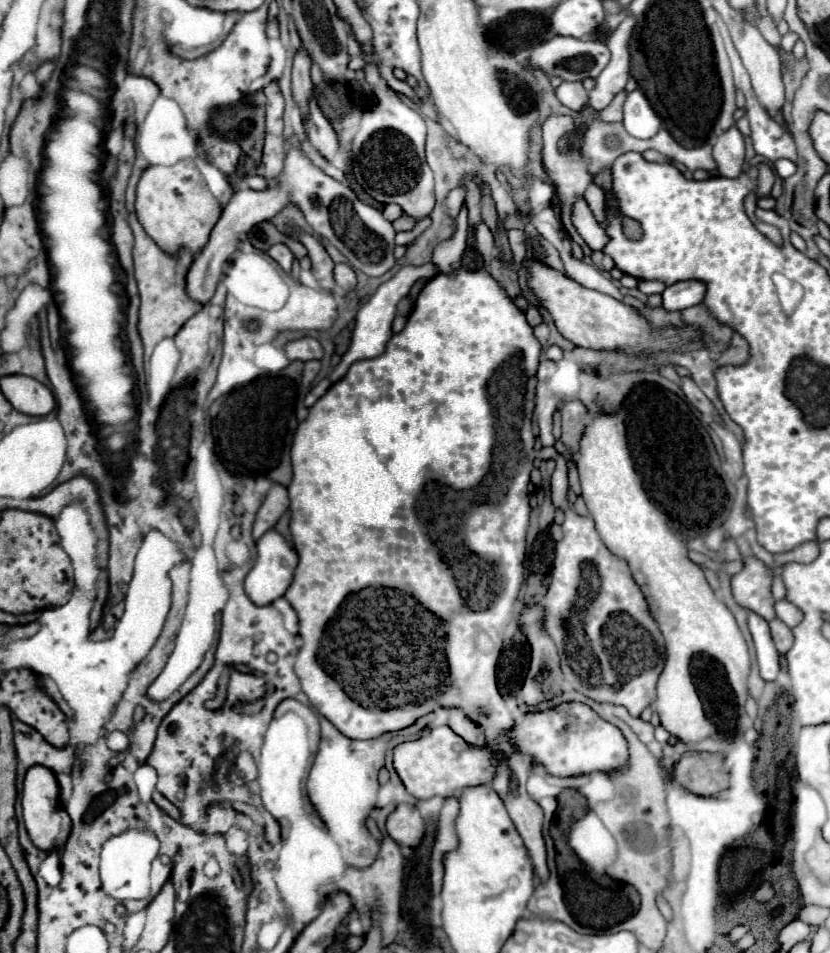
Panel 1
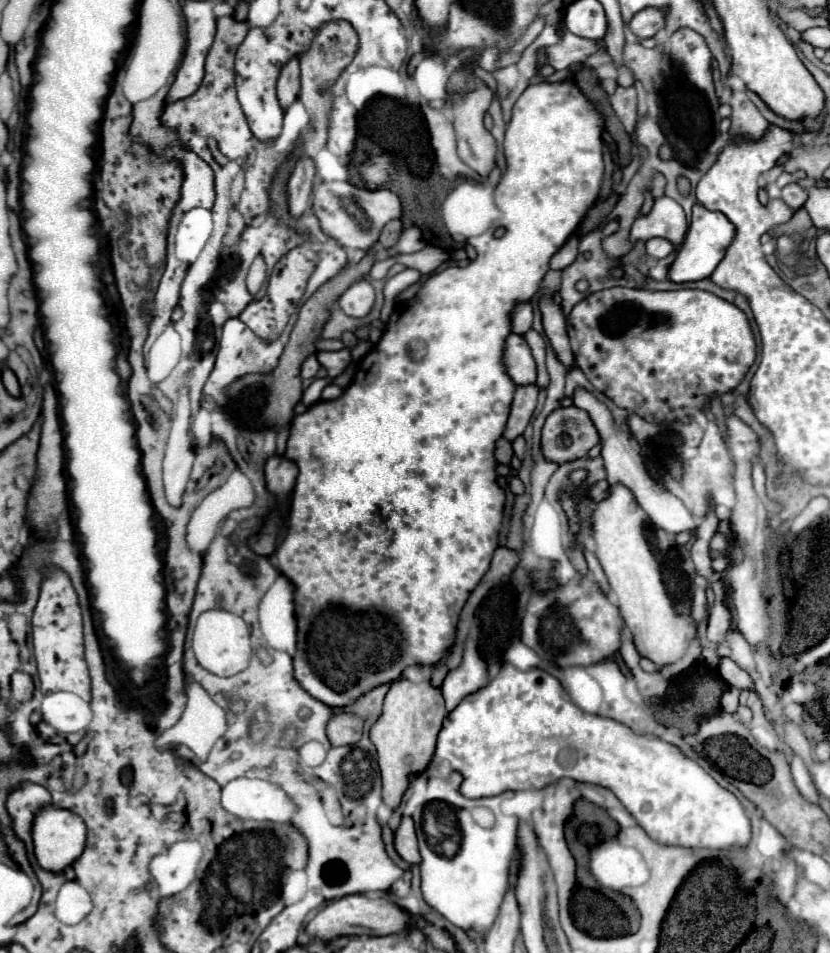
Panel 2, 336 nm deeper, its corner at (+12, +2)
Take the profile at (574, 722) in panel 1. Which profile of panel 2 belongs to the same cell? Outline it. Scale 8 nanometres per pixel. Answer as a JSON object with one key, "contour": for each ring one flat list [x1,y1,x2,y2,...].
{"contour":[[505,664,489,686,465,696,443,720,433,760,419,774,419,778,427,782,429,770,443,760,449,760,451,768,463,776,459,790,467,798,497,796,507,790,539,790,561,778,571,778,575,782,611,790,633,814,637,824,661,844,731,848,745,846,751,838,749,816,739,800,729,790,721,788,697,762,685,758,675,746,655,736,637,736,631,728,617,720,583,712,577,704,567,700,561,682,545,670,535,668,523,672,511,664]]}

